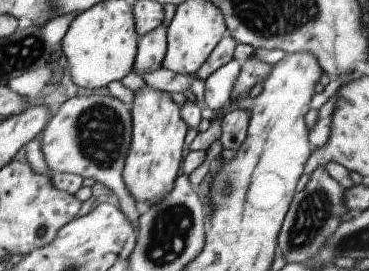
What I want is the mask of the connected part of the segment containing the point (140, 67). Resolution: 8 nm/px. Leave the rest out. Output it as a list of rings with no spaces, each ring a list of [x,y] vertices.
[[[160,24],[138,38],[132,72],[143,74],[158,70],[166,52],[166,30]]]

